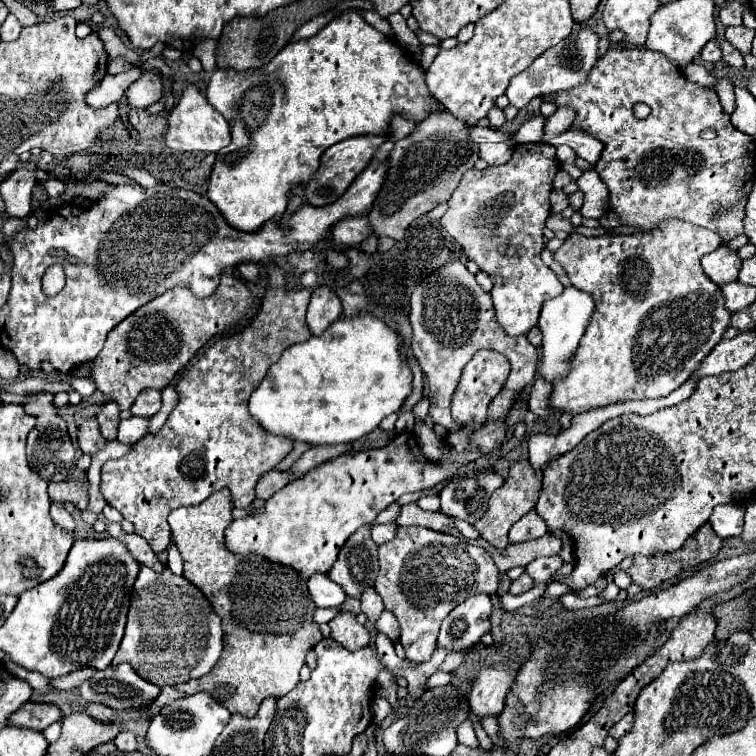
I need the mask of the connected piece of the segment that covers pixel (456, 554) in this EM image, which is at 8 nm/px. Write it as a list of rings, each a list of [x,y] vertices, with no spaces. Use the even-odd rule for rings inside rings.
[[[398,527],[396,537],[378,547],[380,573],[376,579],[376,591],[384,601],[384,609],[394,613],[400,623],[400,643],[406,651],[406,659],[414,663],[424,663],[436,649],[436,633],[444,617],[462,601],[474,593],[494,595],[498,591],[498,569],[484,547],[470,545],[448,533],[436,533],[426,527]]]

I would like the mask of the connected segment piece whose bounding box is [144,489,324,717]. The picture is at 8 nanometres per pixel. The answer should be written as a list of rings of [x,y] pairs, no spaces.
[[[228,489],[212,493],[206,501],[200,505],[190,507],[178,507],[168,515],[168,525],[172,531],[174,545],[178,547],[182,561],[184,561],[184,577],[194,583],[204,597],[210,601],[214,613],[222,619],[222,631],[224,631],[224,649],[216,665],[200,679],[192,679],[186,683],[180,683],[176,687],[162,687],[160,697],[156,699],[150,709],[144,709],[148,717],[152,717],[162,705],[188,697],[196,691],[208,691],[216,701],[220,701],[224,707],[230,709],[230,713],[240,713],[244,717],[254,717],[260,703],[270,697],[282,697],[292,689],[292,683],[298,683],[300,669],[306,665],[306,653],[314,649],[316,643],[320,643],[324,637],[320,633],[320,627],[312,623],[312,613],[316,609],[312,597],[308,595],[306,581],[294,571],[284,565],[276,565],[270,561],[264,561],[262,557],[238,557],[234,553],[228,553],[224,547],[224,529],[232,523],[232,503]]]

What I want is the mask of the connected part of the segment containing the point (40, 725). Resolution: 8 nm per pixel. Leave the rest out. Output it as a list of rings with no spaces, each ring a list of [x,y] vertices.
[[[26,703],[18,711],[8,717],[8,725],[12,727],[26,727],[34,731],[44,731],[48,725],[60,719],[60,709],[56,705],[46,703]]]

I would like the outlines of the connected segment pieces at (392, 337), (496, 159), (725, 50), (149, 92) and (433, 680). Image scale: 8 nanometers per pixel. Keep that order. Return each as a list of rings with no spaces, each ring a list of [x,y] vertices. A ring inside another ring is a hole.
[[[356,313],[336,319],[322,335],[312,335],[308,341],[288,347],[252,393],[250,413],[266,431],[288,435],[294,441],[312,445],[352,443],[374,431],[384,417],[396,413],[410,393],[412,369],[402,349],[402,337],[382,319],[368,313]]]
[[[482,143],[480,157],[484,161],[488,161],[490,165],[506,163],[512,157],[512,145],[508,145],[508,143]]]
[[[716,37],[716,43],[722,49],[722,61],[728,63],[734,69],[744,69],[744,57],[740,51],[736,51],[724,37]]]
[[[144,71],[140,79],[126,89],[126,99],[128,105],[136,109],[146,109],[148,105],[156,103],[162,97],[162,91],[164,91],[162,75],[158,71]]]
[[[437,671],[428,678],[426,689],[438,687],[438,686],[444,686],[450,683],[452,678],[453,678],[453,673]]]

